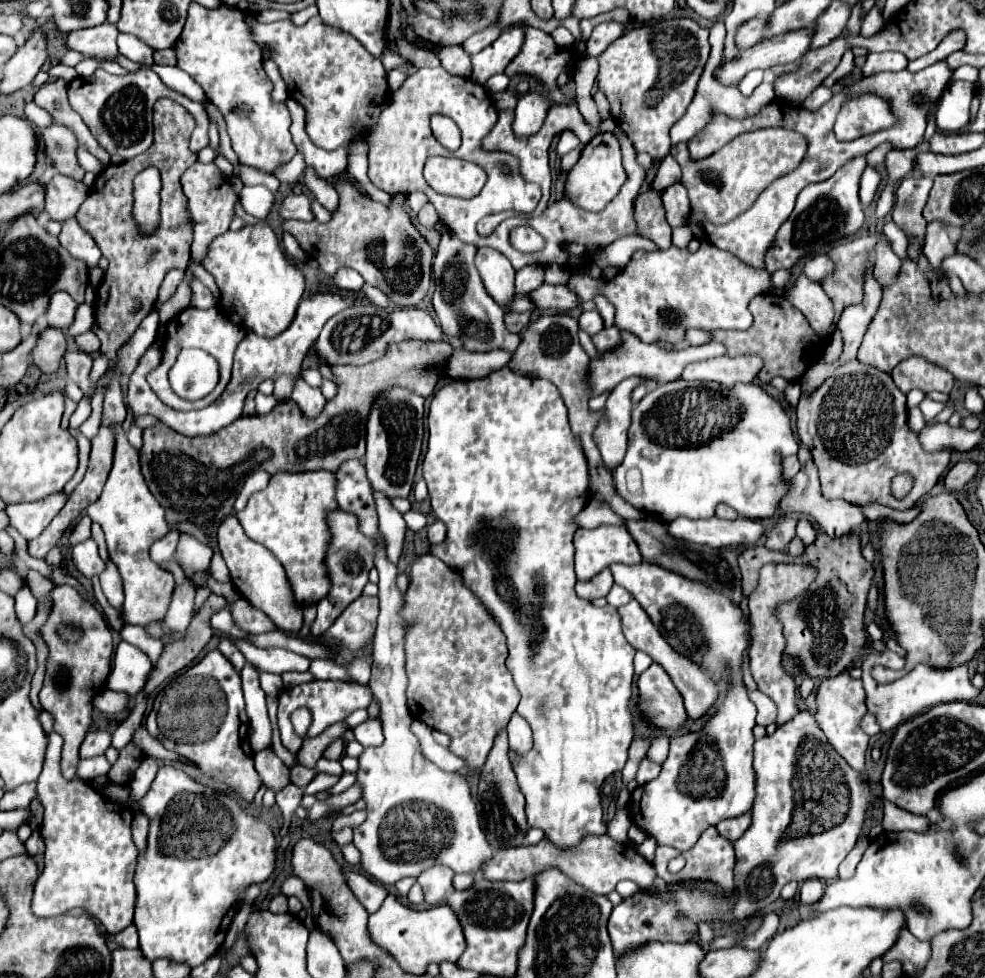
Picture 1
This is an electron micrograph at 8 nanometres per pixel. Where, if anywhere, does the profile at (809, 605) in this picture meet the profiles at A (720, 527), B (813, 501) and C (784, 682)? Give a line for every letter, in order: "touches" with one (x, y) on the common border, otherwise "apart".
A: touches (750, 545)
B: touches (839, 536)
C: touches (789, 600)

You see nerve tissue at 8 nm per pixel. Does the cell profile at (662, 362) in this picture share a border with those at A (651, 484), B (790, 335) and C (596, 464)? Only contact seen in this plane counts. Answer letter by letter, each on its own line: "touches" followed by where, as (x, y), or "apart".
A: touches (668, 382)
B: touches (721, 343)
C: touches (587, 378)

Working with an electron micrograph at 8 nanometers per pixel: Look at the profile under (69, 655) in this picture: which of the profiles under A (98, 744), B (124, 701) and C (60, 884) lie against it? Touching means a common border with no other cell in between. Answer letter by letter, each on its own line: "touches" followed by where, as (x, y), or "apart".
A: touches (82, 743)
B: touches (96, 696)
C: touches (60, 757)

